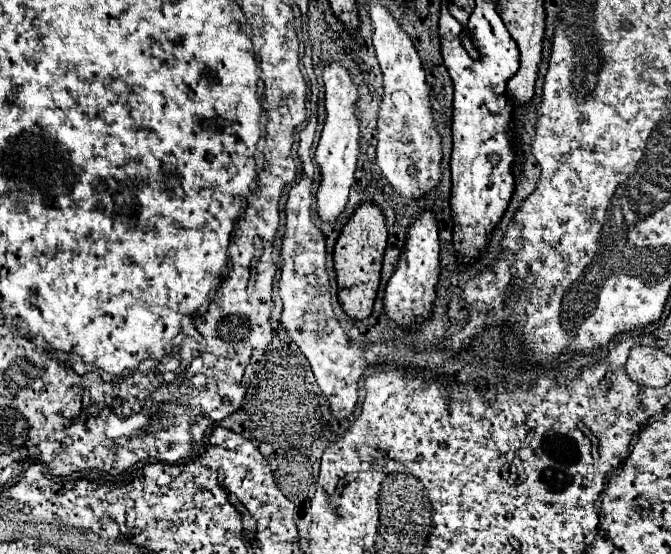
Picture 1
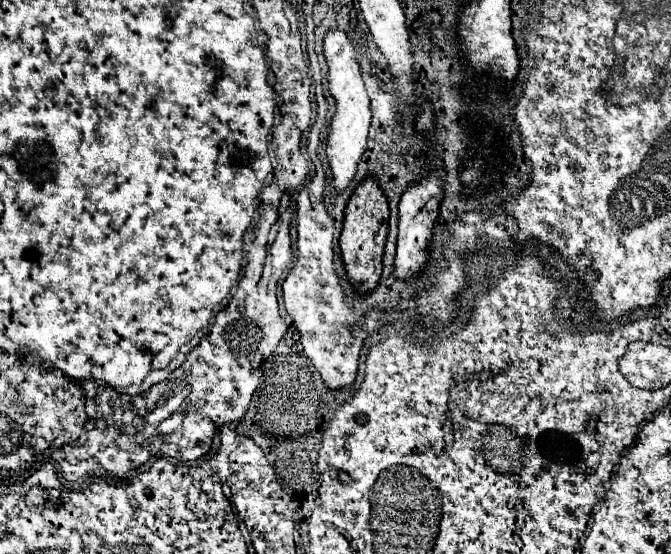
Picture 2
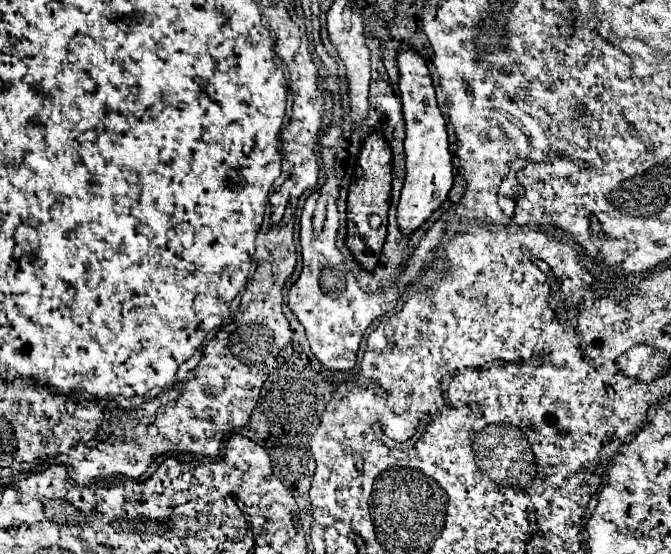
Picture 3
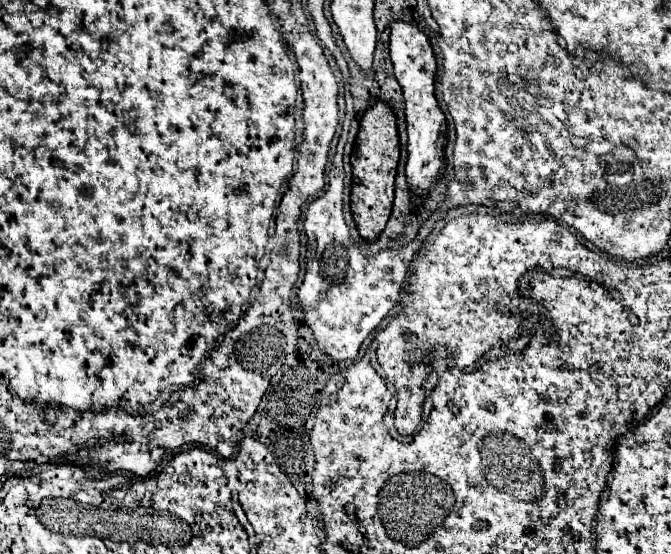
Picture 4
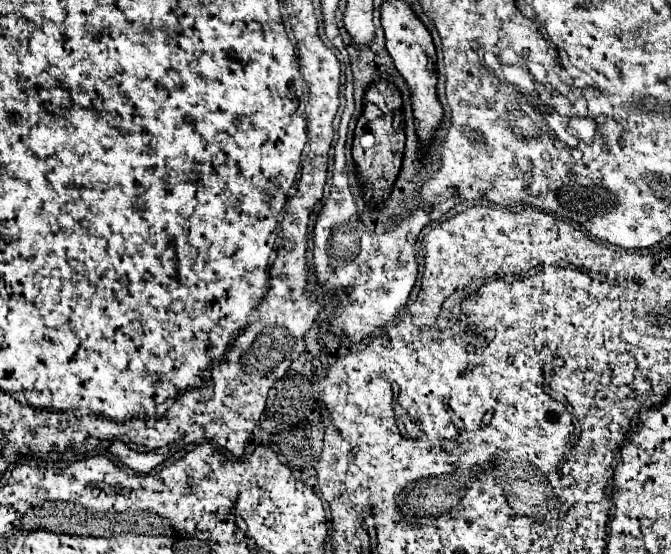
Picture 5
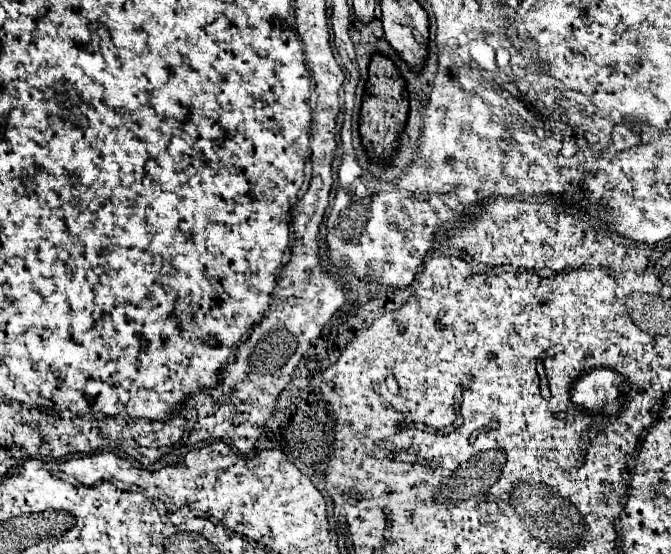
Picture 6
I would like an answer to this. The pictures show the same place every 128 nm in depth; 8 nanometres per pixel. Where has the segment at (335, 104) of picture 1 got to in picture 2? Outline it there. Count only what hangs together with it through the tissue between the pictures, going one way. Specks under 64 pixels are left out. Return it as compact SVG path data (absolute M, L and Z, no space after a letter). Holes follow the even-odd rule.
M332 28L324 38L324 56L328 62L328 90L336 98L336 114L328 128L330 134L328 134L326 156L334 174L334 188L340 192L354 178L356 164L360 162L360 156L366 150L366 138L368 138L372 114L370 114L370 98L364 88L360 62L356 58L354 42L350 40L350 32L344 32L342 28Z

